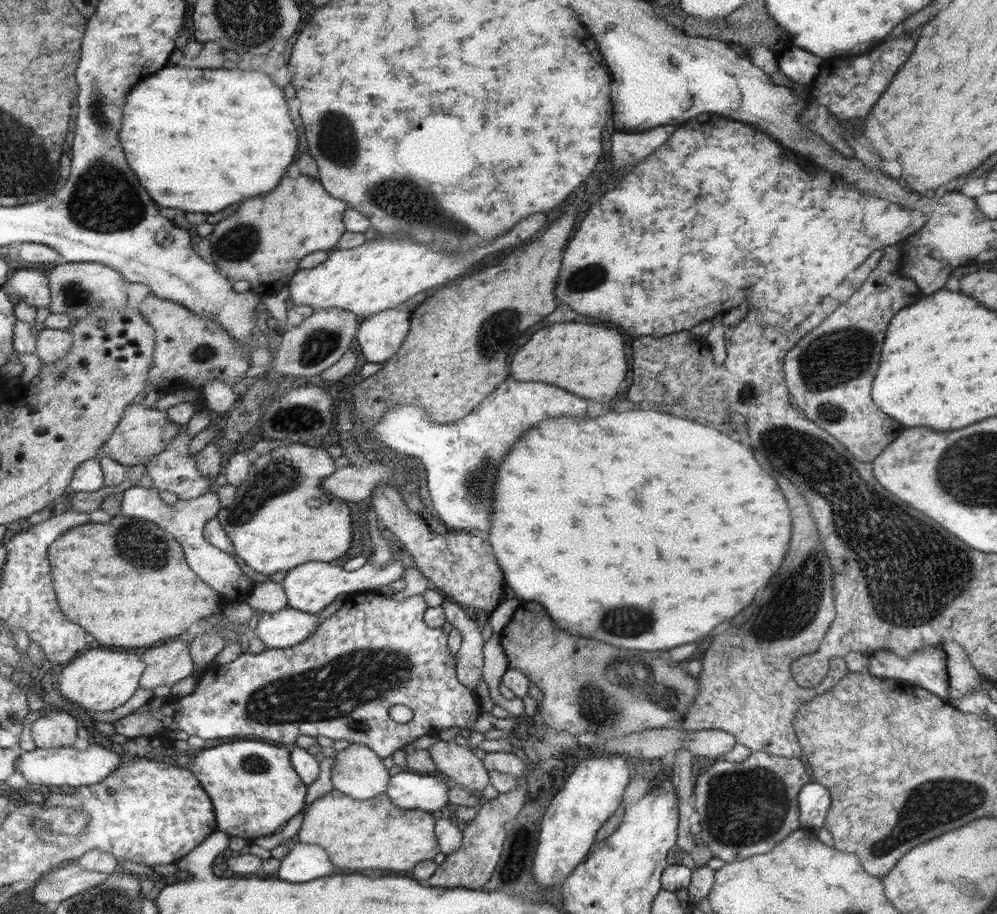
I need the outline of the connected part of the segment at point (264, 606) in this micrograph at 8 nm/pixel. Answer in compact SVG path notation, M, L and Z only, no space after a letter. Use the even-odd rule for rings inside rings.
M271 580L256 581L245 602L256 611L272 614L288 607L283 584Z

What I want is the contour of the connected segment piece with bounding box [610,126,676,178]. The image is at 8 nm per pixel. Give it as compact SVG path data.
M660 126L656 130L638 134L614 134L610 154L612 166L618 168L618 178L622 178L622 168L642 162L660 144L664 144L674 130L676 126Z

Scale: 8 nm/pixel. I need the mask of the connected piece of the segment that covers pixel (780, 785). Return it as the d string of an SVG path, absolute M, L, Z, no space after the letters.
M752 751L744 762L721 759L714 762L716 764L698 778L693 790L702 826L700 838L714 857L731 863L766 854L790 833L802 828L798 793L810 782L810 776L799 758Z

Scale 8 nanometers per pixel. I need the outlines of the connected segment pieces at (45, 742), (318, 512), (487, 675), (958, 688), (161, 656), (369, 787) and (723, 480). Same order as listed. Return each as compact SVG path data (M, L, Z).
M48 712L39 719L35 721L32 726L32 735L37 743L38 748L42 749L54 749L54 748L63 748L63 747L77 747L82 744L82 739L80 734L78 734L78 730L80 730L80 722L72 716L72 714L68 714L68 712Z
M300 443L282 445L264 455L254 455L250 473L240 485L232 504L220 509L215 516L223 525L235 545L235 553L246 566L260 574L271 576L275 572L287 572L307 562L332 562L344 556L352 546L352 512L338 497L326 493L320 482L336 472L336 463L326 448Z
M493 634L490 640L484 644L483 655L483 677L490 688L492 700L496 705L507 710L510 715L514 715L519 719L521 715L525 715L524 710L514 710L510 699L506 699L498 691L501 687L502 678L509 669L508 657L501 646L501 635Z
M948 641L942 645L947 651L947 674L950 681L950 696L957 701L970 691L980 689L981 675L968 661L966 649L956 642Z
M176 638L145 652L141 658L147 664L147 670L139 688L150 691L158 686L171 688L190 677L195 669L195 662L189 646L190 644Z
M356 744L346 748L346 750L335 752L333 756L336 759L331 768L331 780L334 789L356 800L368 800L386 792L391 776L383 765L382 759L370 748Z
M632 410L632 412L608 412L600 418L584 418L584 420L576 420L574 424L573 416L568 418L558 417L542 421L532 429L528 430L524 437L520 437L520 441L516 441L516 445L512 445L512 454L508 453L508 458L504 458L504 462L500 464L500 482L496 482L496 510L492 510L492 530L488 530L487 534L490 536L488 542L492 545L493 552L498 560L498 566L503 572L505 584L514 590L515 596L520 596L526 602L540 602L545 608L547 614L559 626L570 635L579 635L580 637L596 638L602 642L610 642L619 648L634 648L634 650L648 650L648 652L656 652L656 650L670 650L688 642L696 642L698 638L706 636L714 626L722 624L724 620L734 618L736 614L740 614L746 606L752 604L754 594L764 588L770 578L778 572L780 564L784 562L786 550L788 550L788 542L790 542L790 510L788 504L780 492L780 488L776 486L776 482L764 474L764 470L758 466L758 462L752 458L752 450L742 446L740 442L730 440L728 436L720 434L714 428L690 422L690 420L682 420L670 414L662 414L662 412L652 412L652 410Z

